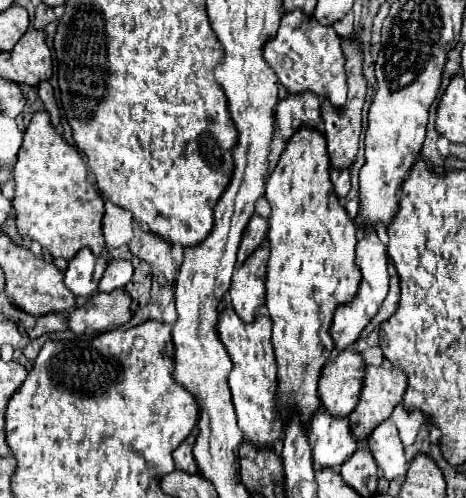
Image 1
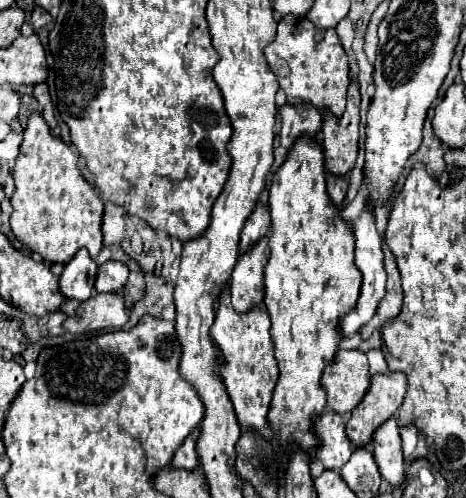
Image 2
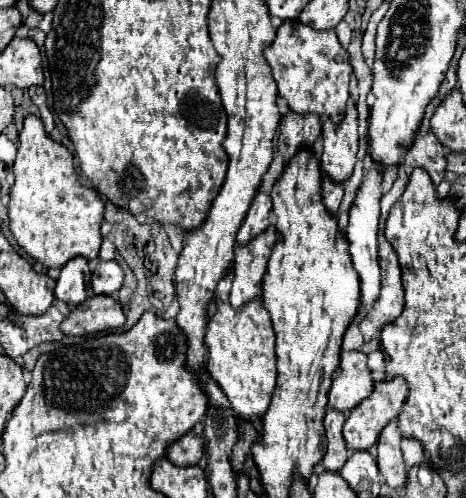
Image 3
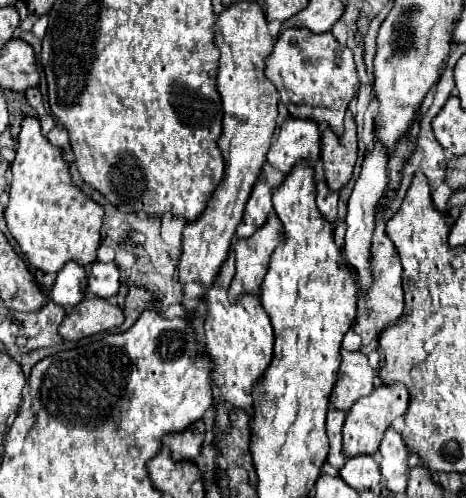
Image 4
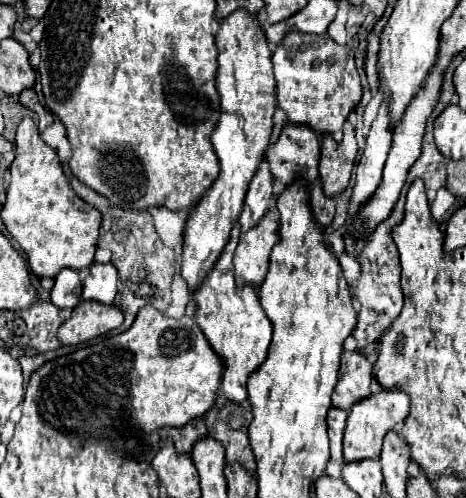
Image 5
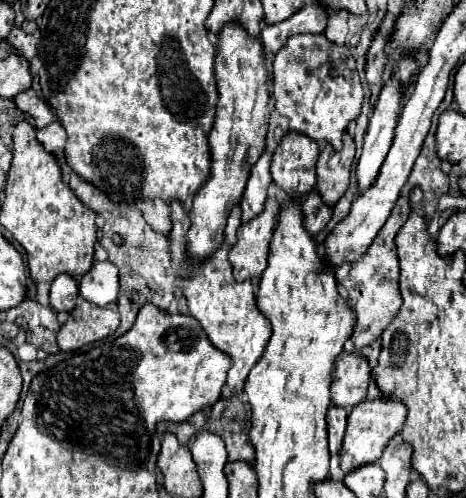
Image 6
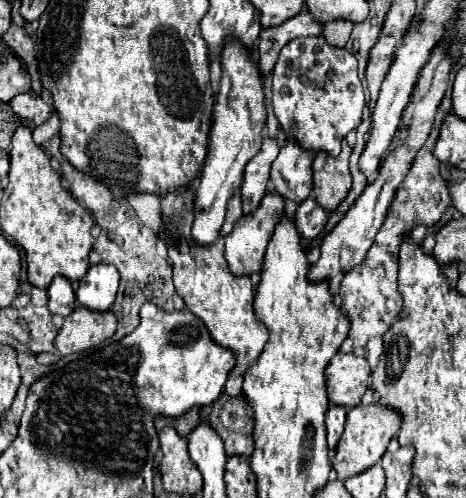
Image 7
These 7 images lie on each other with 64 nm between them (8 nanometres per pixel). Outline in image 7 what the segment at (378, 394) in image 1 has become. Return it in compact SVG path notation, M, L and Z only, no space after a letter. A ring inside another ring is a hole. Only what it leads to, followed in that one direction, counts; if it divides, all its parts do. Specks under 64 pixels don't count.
M360 404L360 406L352 408L346 416L346 428L336 446L336 456L332 460L332 468L336 470L338 480L344 482L344 480L368 470L370 466L374 466L386 452L386 446L396 436L398 428L400 428L400 416L390 412L390 408L384 408L380 404L370 404L370 406Z

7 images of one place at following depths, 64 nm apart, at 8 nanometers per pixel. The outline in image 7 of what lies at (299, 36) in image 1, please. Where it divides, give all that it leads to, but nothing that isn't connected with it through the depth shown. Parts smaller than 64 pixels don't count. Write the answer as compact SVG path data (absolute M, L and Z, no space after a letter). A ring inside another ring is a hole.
M322 36L306 38L306 40L292 40L280 52L280 58L272 72L272 108L282 126L282 130L298 142L300 148L312 152L326 152L328 156L336 158L340 154L340 144L350 130L356 130L362 122L362 108L364 108L364 90L358 78L358 62L352 52L346 48L330 46Z

